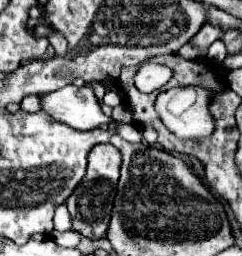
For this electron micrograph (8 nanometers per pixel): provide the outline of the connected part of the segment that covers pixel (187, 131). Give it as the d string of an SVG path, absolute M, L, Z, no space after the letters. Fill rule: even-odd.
M175 87L157 97L155 109L165 123L165 127L177 135L179 139L193 139L193 137L209 137L213 133L213 117L209 113L213 93L201 87Z

